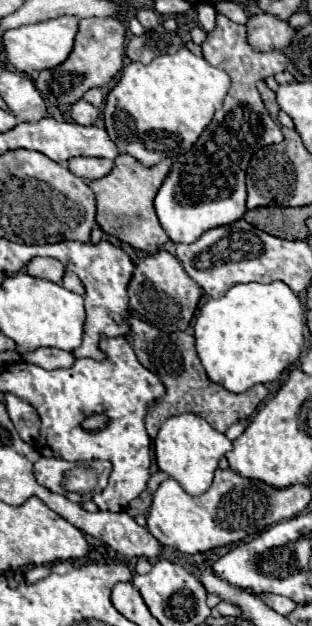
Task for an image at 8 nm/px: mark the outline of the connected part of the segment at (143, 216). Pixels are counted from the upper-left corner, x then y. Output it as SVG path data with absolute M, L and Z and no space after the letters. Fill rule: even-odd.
M120 154L114 160L114 168L108 176L92 180L90 188L96 196L96 224L100 226L102 232L108 236L118 238L124 244L130 244L134 250L142 252L152 252L156 248L162 248L168 242L166 232L162 230L158 216L154 212L154 196L164 182L164 178L170 172L172 162L164 158L160 164L152 168L144 168L138 160L134 160L128 154Z

